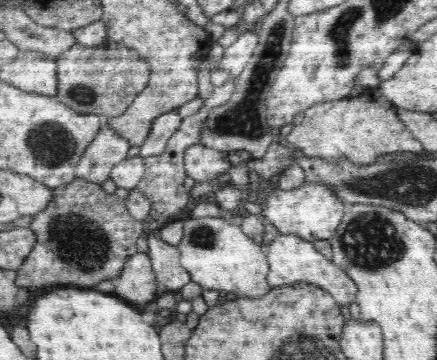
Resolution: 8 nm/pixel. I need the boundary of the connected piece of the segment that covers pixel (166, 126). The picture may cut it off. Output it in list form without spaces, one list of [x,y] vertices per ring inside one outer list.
[[[178,109],[168,111],[154,119],[147,139],[140,145],[139,157],[145,159],[161,155],[182,119],[183,117],[178,114]]]

